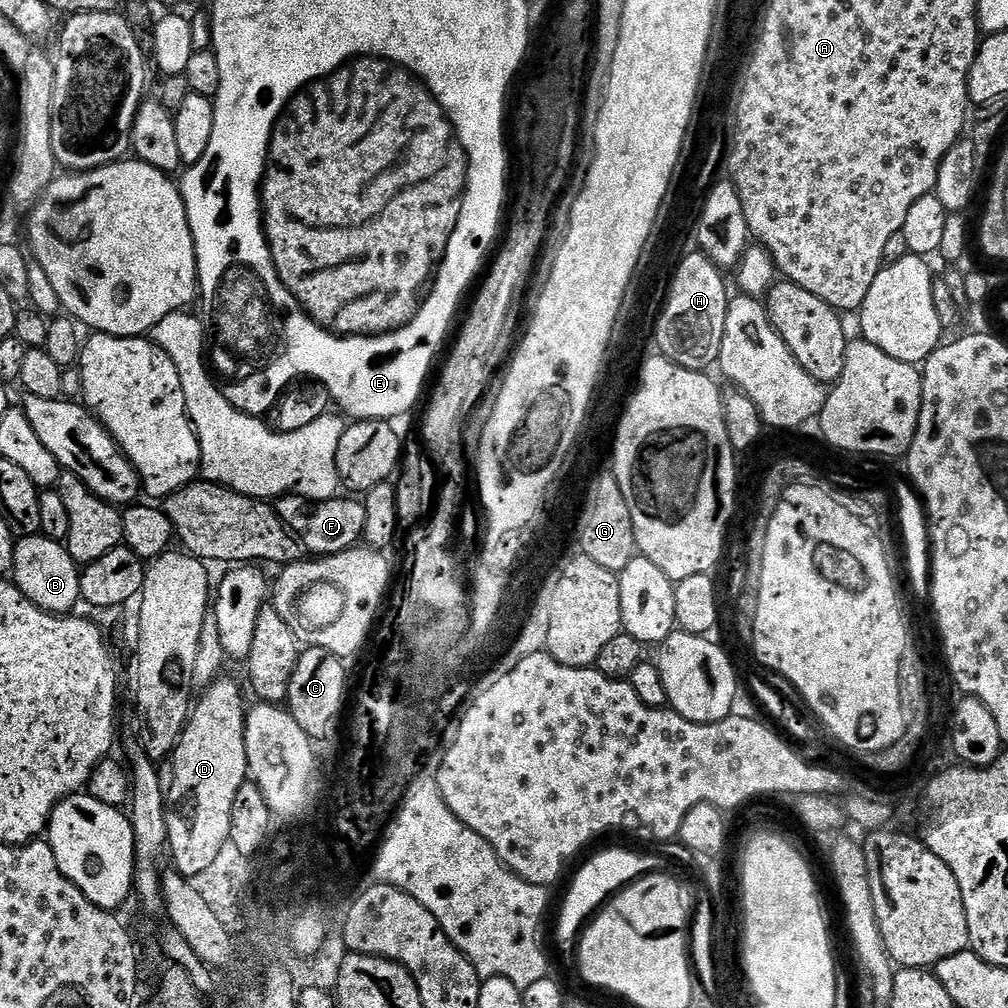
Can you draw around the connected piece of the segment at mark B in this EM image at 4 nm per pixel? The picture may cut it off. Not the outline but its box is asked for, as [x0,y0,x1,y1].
[11,534,81,616]

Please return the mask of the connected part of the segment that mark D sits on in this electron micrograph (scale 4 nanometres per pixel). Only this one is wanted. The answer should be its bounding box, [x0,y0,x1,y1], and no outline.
[166,678,249,878]

